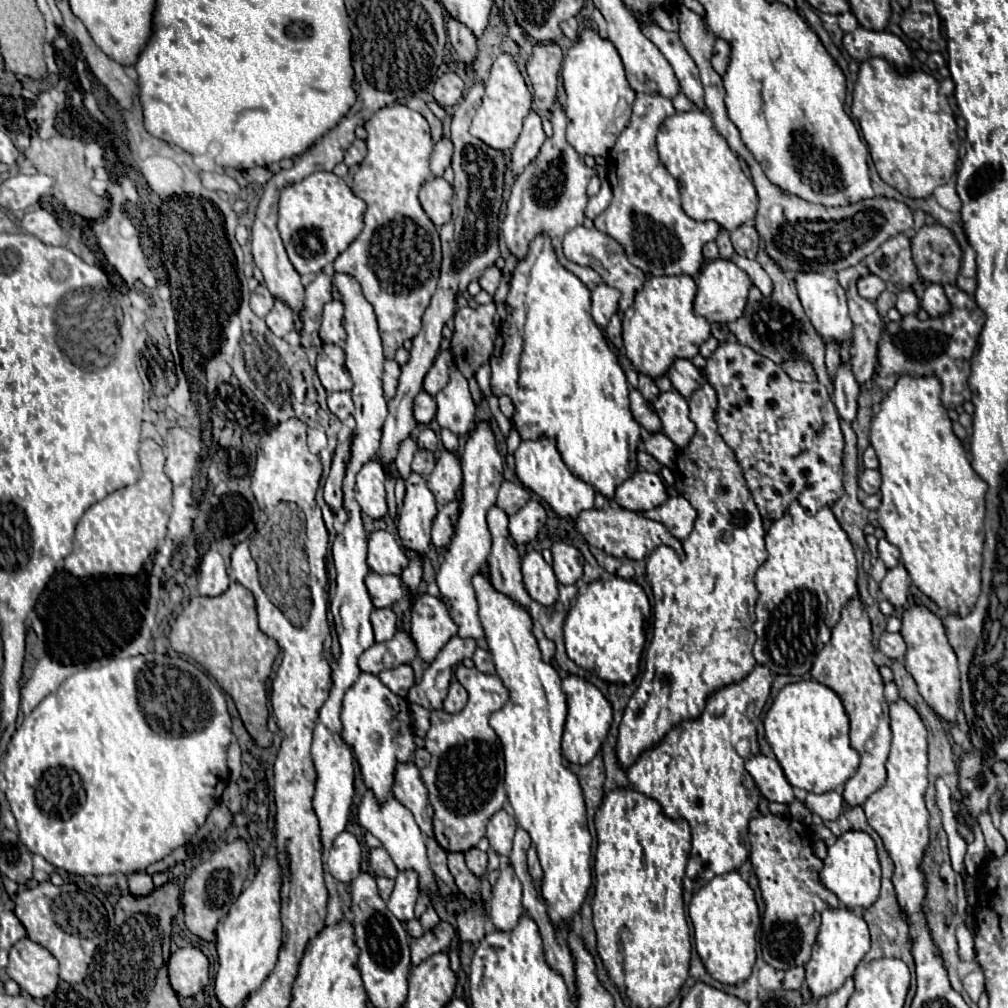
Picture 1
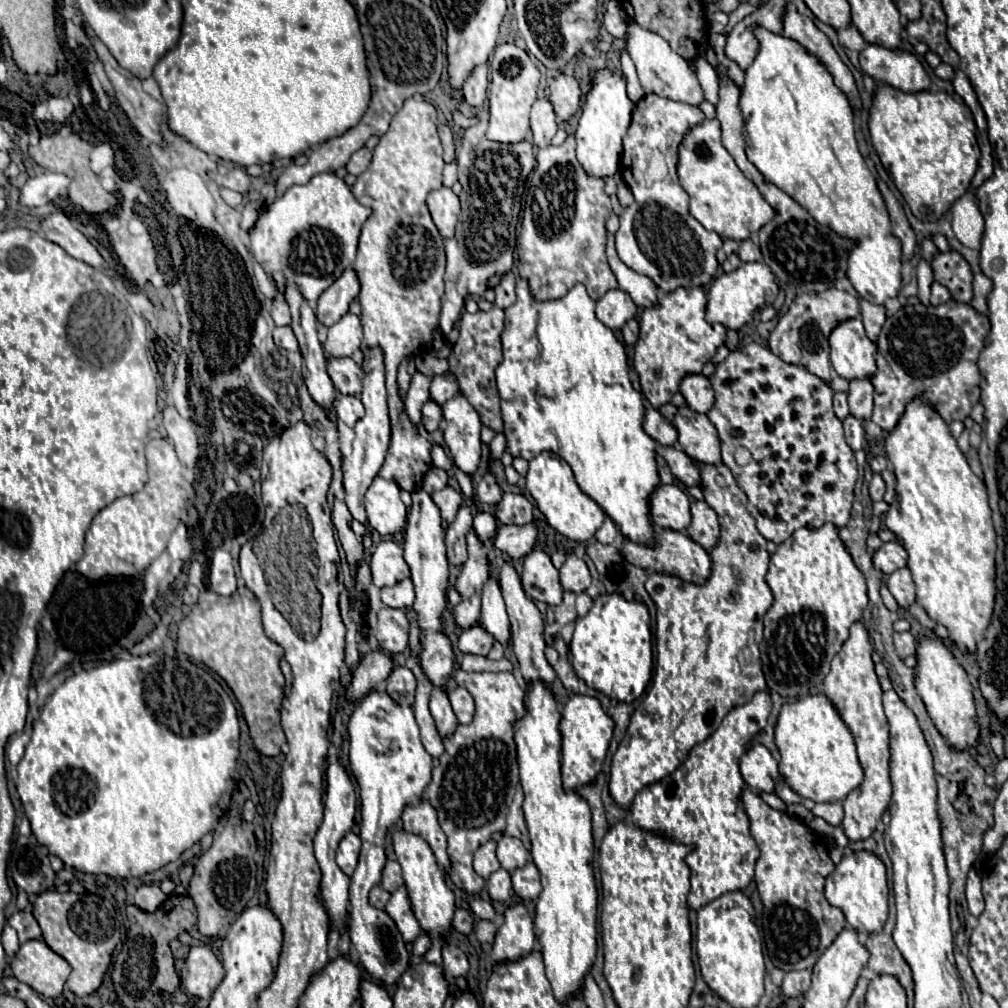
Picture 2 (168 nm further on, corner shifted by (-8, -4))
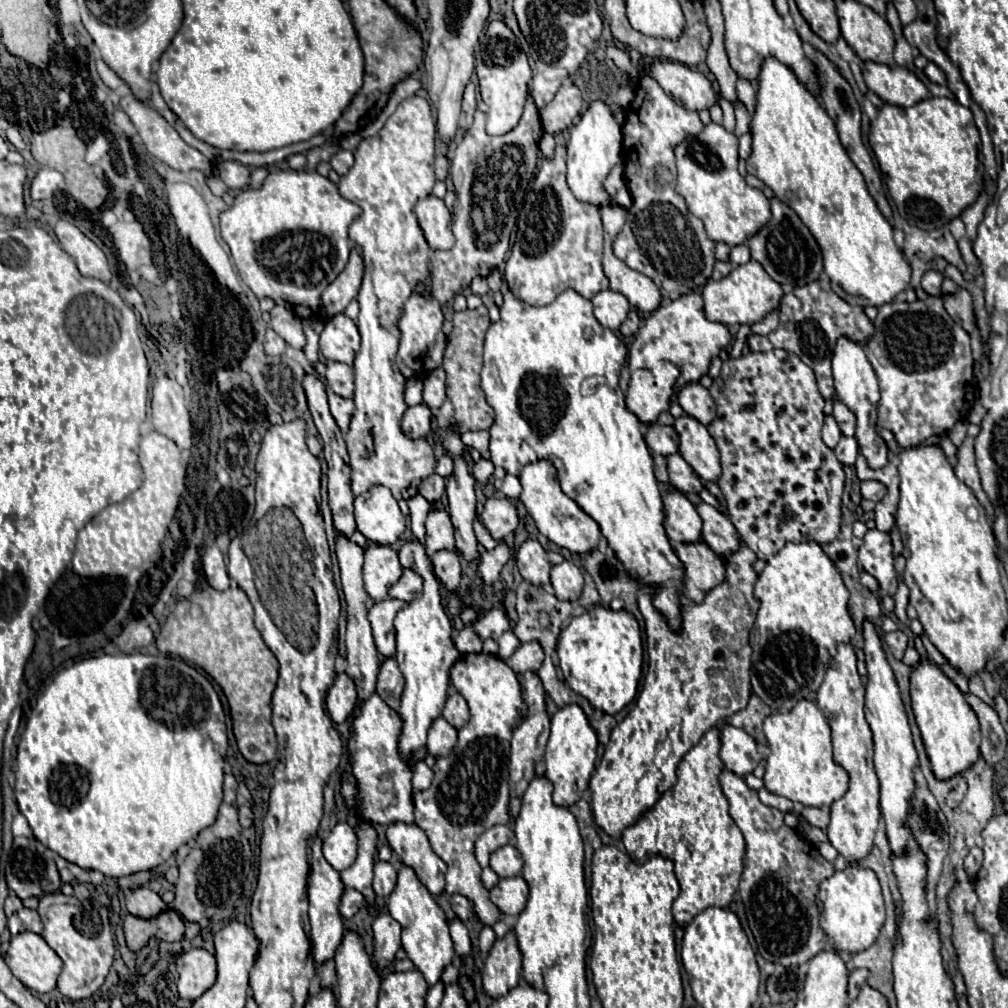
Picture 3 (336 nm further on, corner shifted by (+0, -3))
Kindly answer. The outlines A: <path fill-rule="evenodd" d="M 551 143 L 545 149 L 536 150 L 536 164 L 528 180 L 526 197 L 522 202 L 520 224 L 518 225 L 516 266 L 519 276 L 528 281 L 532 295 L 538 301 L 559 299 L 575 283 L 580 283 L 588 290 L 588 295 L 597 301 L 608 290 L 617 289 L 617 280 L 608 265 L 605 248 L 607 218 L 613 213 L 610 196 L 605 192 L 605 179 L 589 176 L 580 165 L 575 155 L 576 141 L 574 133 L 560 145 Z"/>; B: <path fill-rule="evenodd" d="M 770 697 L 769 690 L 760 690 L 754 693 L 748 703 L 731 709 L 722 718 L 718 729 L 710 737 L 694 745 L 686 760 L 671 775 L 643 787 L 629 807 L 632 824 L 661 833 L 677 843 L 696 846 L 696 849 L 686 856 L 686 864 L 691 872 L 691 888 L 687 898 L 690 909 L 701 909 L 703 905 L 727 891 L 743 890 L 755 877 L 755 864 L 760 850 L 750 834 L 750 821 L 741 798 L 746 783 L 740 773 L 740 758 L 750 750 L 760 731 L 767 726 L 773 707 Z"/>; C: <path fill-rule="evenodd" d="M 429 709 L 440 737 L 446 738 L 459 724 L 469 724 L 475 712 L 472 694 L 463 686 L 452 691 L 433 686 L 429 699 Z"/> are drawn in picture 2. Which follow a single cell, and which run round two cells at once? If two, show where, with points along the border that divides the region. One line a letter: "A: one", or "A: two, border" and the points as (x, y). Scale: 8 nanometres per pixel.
A: one
B: one
C: two, border (447, 692), (449, 703), (459, 723)

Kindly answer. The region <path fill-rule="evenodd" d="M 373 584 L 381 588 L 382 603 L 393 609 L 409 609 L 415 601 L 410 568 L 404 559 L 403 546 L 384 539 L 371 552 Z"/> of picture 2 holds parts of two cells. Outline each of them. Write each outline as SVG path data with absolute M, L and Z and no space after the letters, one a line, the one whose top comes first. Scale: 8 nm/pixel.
M384 539L371 552L371 574L376 587L392 585L411 578L410 568L404 559L403 546L393 539Z
M406 578L391 587L381 588L382 603L393 609L409 609L415 601L415 589L411 578Z

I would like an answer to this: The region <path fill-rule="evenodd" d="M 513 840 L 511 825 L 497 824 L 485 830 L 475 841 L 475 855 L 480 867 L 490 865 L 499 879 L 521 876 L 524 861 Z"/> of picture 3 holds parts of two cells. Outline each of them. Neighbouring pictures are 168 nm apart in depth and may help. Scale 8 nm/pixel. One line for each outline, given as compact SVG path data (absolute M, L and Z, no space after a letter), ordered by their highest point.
M497 824L485 830L475 841L475 855L480 867L488 867L490 855L514 840L513 826Z
M513 843L505 844L490 855L490 868L499 879L521 876L524 861Z

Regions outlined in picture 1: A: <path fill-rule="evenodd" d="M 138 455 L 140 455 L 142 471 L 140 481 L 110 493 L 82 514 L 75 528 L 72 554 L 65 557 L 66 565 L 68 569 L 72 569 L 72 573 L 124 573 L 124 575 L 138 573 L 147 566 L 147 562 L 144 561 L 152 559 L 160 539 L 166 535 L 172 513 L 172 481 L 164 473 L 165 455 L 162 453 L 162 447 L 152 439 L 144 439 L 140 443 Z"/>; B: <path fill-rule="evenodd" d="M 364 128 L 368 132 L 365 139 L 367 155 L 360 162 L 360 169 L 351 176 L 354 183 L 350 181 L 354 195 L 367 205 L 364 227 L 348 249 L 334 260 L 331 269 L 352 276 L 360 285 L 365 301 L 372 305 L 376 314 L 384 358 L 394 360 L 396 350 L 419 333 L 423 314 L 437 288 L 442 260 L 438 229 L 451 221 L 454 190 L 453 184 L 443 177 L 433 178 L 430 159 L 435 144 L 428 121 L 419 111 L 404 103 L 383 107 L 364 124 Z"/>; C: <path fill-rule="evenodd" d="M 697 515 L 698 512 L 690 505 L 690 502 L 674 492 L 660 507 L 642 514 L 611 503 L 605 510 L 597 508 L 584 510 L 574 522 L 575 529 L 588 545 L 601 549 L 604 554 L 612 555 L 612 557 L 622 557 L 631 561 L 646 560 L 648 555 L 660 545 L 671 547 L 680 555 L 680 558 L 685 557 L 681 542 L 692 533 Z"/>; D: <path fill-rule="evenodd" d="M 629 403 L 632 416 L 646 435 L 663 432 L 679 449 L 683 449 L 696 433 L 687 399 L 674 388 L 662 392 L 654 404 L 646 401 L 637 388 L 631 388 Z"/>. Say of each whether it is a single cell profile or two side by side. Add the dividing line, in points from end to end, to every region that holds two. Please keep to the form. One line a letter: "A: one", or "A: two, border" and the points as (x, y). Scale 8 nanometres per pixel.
A: one
B: two, border (432, 178), (419, 188), (418, 199), (421, 208), (437, 229)
C: two, border (641, 514), (657, 520), (680, 542)
D: two, border (652, 404), (651, 406), (661, 422), (663, 431)

